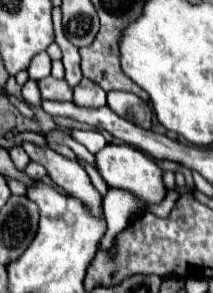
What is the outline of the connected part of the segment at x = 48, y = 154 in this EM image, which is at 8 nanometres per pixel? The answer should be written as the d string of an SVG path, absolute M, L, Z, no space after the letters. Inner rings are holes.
M22 142L22 148L26 150L32 162L38 162L48 170L48 176L60 190L80 198L86 208L92 208L92 214L102 214L102 196L92 186L86 170L76 160L68 160L52 148L38 146L34 142Z

